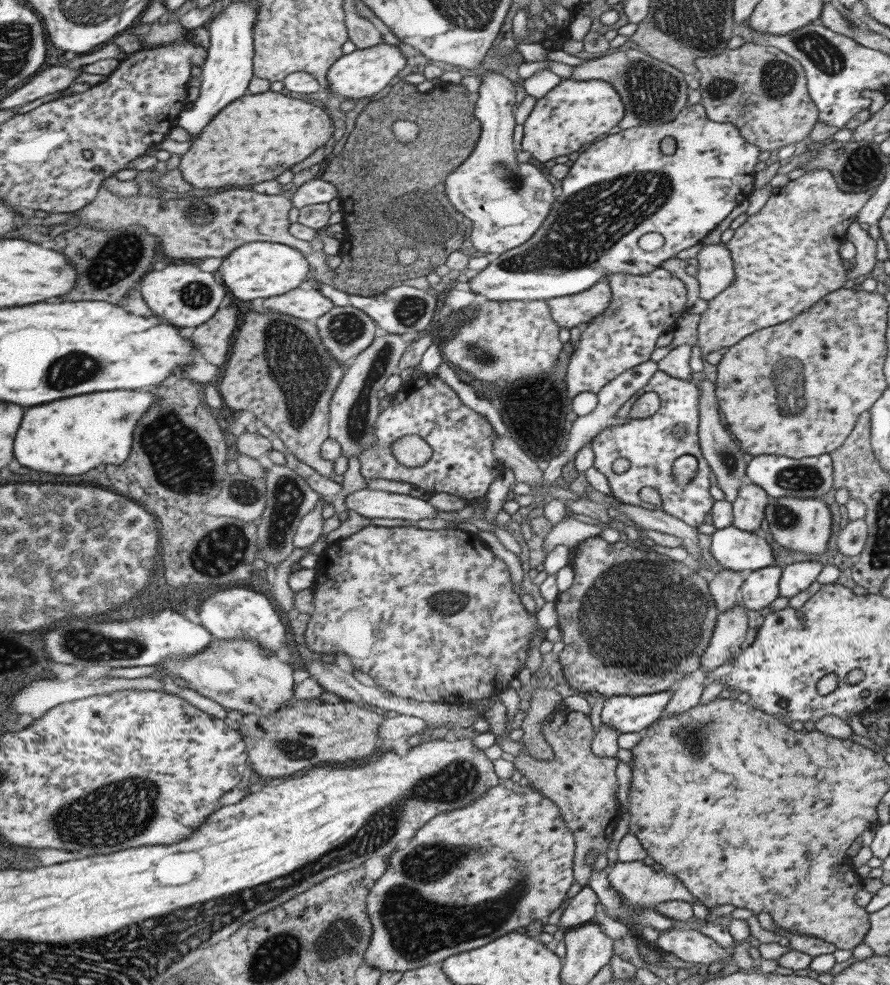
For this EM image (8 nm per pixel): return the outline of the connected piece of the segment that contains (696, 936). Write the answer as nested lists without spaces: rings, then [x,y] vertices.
[[[675,928],[663,933],[659,933],[655,944],[659,946],[661,951],[674,954],[679,960],[685,962],[694,962],[701,964],[713,964],[714,962],[722,964],[731,964],[731,952],[718,946],[711,938],[697,932],[697,930],[690,930],[689,928]]]

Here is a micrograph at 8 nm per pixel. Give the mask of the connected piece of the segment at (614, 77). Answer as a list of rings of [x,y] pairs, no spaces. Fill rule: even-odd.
[[[641,49],[616,51],[603,57],[585,60],[572,67],[573,72],[567,80],[601,80],[617,92],[624,106],[622,119],[618,122],[619,128],[623,130],[671,122],[687,103],[689,89],[683,79],[683,73],[670,64],[651,58]]]

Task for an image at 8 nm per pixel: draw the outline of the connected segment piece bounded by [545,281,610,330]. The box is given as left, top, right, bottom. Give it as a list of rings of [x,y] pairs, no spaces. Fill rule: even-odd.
[[[599,281],[578,294],[557,296],[545,302],[559,328],[581,328],[605,310],[610,303],[610,288],[606,282]]]

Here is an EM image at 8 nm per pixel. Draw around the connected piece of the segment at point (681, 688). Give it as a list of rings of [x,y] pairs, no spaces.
[[[694,670],[681,680],[675,681],[672,696],[666,702],[663,711],[666,714],[678,714],[693,708],[701,696],[703,679],[703,674],[699,670]]]

